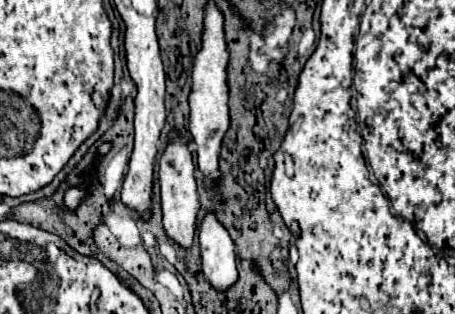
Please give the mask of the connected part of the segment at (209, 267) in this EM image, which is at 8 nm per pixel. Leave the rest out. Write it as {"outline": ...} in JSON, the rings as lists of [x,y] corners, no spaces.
{"outline":[[[207,213],[199,225],[199,243],[205,279],[217,291],[233,287],[237,283],[235,245],[213,213]]]}

